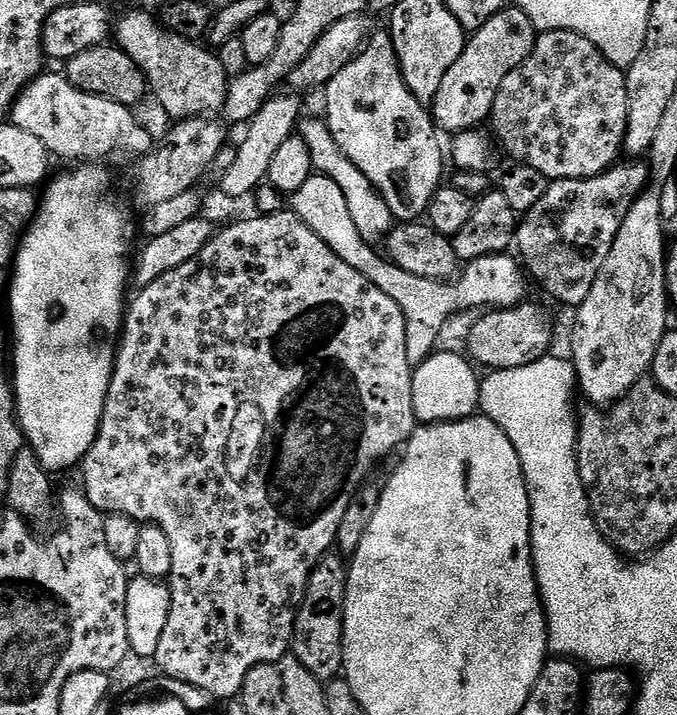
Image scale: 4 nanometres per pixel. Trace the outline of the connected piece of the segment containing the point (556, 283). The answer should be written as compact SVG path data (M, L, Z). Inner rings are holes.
M617 163L600 176L549 183L546 194L542 194L542 202L523 213L519 221L514 241L515 247L520 247L519 259L527 275L532 280L536 279L560 304L578 306L586 302L586 294L590 294L590 286L594 286L594 278L598 278L598 270L602 270L602 262L606 262L606 254L610 254L610 246L614 246L614 238L618 238L618 230L630 206L634 206L634 202L650 183L650 168L647 163L624 163Z

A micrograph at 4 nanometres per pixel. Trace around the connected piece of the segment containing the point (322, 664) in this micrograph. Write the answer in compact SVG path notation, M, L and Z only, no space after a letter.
M336 554L322 557L310 574L292 631L291 655L321 682L337 679L344 671L344 589L348 587L348 569L339 558Z

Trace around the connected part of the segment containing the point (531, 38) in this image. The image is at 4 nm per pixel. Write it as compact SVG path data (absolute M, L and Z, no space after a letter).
M519 6L502 9L498 14L494 14L494 18L490 18L490 22L486 22L486 26L471 33L467 37L458 62L454 62L454 66L450 66L450 71L447 72L446 78L442 78L442 84L431 102L432 123L436 125L437 129L441 133L448 132L447 134L479 129L480 123L483 120L485 123L492 115L494 98L498 94L498 86L502 86L502 78L506 78L506 74L510 74L510 70L514 70L531 54L536 45L537 35L537 30L530 22L530 18L526 18L526 14Z

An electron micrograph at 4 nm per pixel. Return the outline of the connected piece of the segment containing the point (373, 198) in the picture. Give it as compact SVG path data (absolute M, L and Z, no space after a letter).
M306 118L299 123L298 134L307 144L313 169L319 175L334 180L341 189L358 232L369 242L376 241L376 238L387 237L394 226L392 211L386 206L386 202L381 196L377 194L376 188L369 182L369 179L341 153L341 148L333 141L333 136L330 134L327 125L322 122L316 124Z

